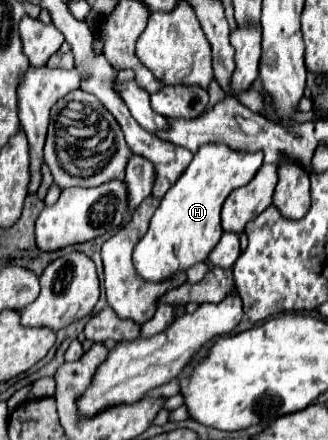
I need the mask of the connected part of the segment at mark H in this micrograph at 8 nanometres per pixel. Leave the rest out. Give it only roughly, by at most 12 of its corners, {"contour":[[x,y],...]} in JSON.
{"contour":[[204,144],[160,200],[134,266],[162,282],[206,262],[228,194],[262,154]]}

